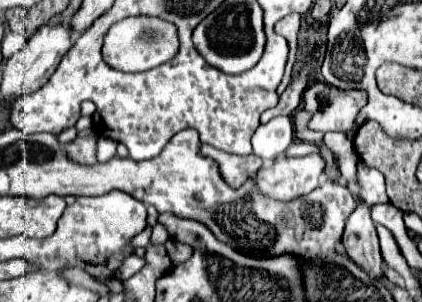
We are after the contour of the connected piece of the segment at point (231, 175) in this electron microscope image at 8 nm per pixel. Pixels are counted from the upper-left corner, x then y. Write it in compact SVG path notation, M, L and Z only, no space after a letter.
M202 145L202 153L212 157L218 167L220 167L220 175L222 179L232 187L238 189L244 181L248 181L250 177L254 177L254 173L262 167L262 159L256 155L232 155L232 153L224 153L224 151L216 151L210 145Z

